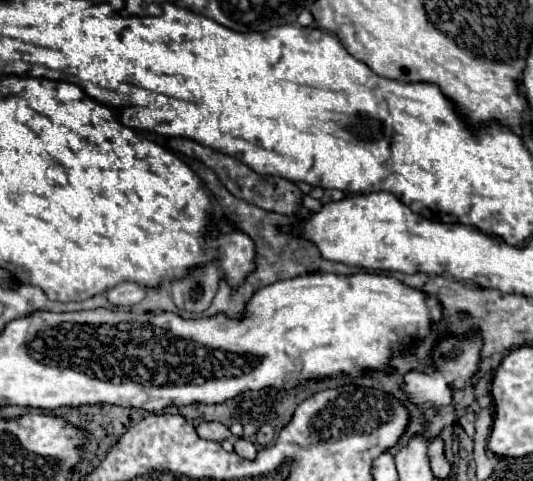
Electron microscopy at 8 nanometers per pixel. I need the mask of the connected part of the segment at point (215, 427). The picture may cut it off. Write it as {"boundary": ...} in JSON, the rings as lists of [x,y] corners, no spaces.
{"boundary":[[[203,422],[203,424],[197,426],[197,434],[203,440],[213,440],[213,442],[223,442],[223,440],[231,438],[229,428],[221,422]]]}

